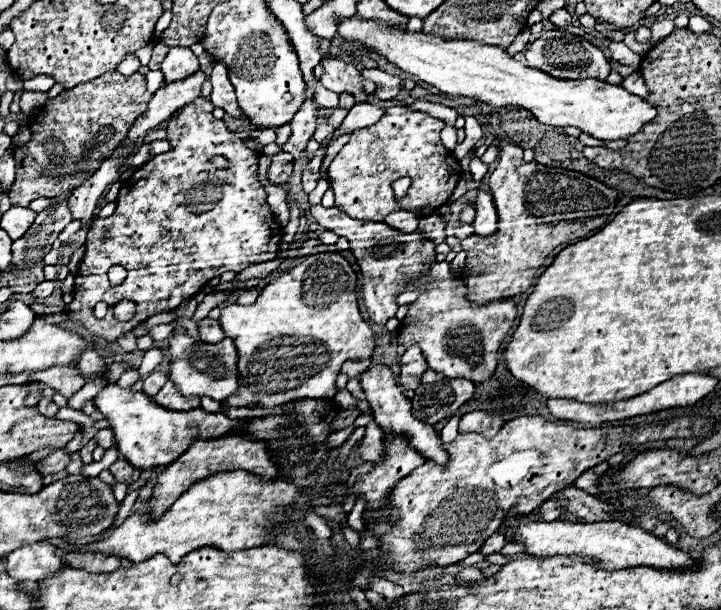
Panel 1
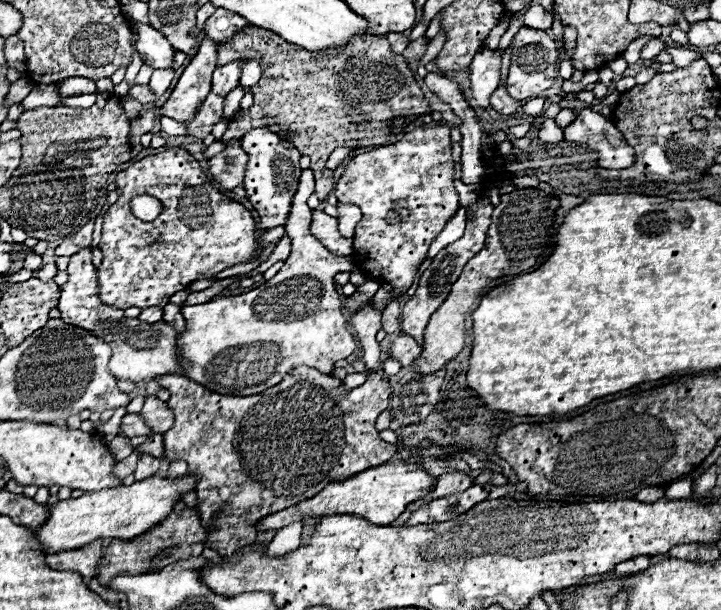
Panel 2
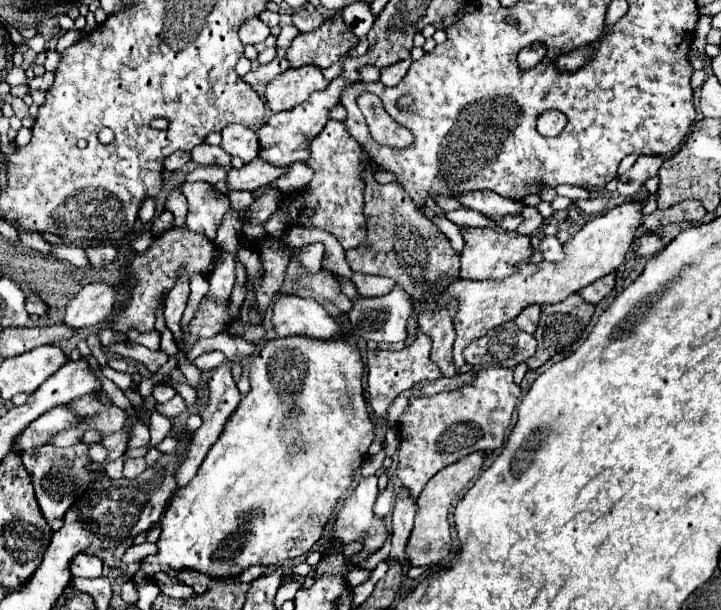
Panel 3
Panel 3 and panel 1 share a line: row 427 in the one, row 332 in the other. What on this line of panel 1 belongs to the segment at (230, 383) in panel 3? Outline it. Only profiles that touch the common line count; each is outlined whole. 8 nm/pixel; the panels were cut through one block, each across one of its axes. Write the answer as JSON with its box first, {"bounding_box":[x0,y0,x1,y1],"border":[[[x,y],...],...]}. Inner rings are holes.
{"bounding_box":[200,318,226,344],"border":[[[204,318],[200,322],[200,340],[206,342],[206,344],[218,344],[222,342],[226,336],[220,328],[220,322],[218,320],[210,320],[210,318]]]}

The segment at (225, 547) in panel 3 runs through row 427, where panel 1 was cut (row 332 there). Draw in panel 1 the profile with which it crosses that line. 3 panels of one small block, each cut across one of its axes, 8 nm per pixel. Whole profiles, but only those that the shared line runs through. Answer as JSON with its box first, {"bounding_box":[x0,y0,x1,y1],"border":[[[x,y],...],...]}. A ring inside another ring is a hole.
{"bounding_box":[220,252,374,410],"border":[[[316,252],[304,258],[302,264],[266,284],[258,300],[250,306],[232,304],[222,310],[220,326],[226,330],[238,348],[242,390],[222,402],[222,410],[260,404],[274,408],[298,398],[334,398],[338,392],[336,376],[346,360],[368,360],[374,350],[374,332],[364,322],[356,302],[356,272],[350,262],[338,252]]]}

